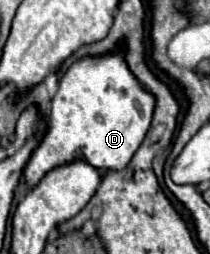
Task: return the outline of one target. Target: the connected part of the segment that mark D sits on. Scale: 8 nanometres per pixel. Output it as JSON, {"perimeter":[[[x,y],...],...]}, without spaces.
{"perimeter":[[[116,49],[114,53],[108,53],[102,57],[84,57],[76,61],[60,79],[58,91],[52,97],[52,109],[48,115],[46,133],[40,145],[32,151],[22,173],[22,181],[26,183],[28,189],[32,189],[54,167],[68,165],[82,157],[86,163],[90,163],[98,171],[122,171],[132,159],[134,151],[140,147],[150,127],[152,111],[154,111],[154,97],[148,91],[144,91],[144,87],[138,83],[138,79],[134,79],[134,75],[130,75],[122,49]]]}

